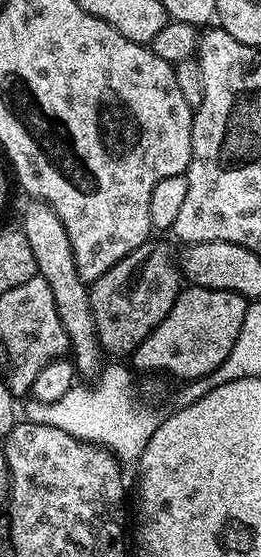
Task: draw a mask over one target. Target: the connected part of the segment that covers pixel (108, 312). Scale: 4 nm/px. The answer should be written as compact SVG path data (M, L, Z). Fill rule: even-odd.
M156 240L129 252L125 260L113 264L95 282L90 283L93 320L97 324L99 345L108 355L134 355L135 349L169 316L181 293L181 271L176 259Z

